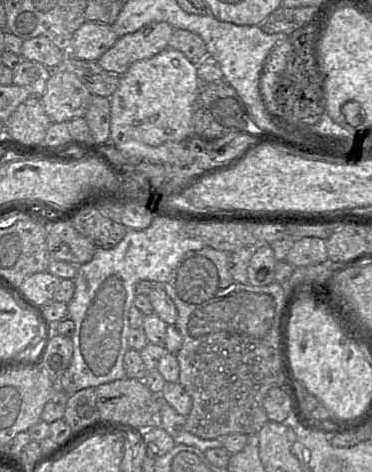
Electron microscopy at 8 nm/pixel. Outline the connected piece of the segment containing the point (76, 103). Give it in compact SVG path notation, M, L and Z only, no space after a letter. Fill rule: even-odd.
M51 69L44 94L40 97L46 114L52 122L69 122L85 117L92 93L68 71Z

